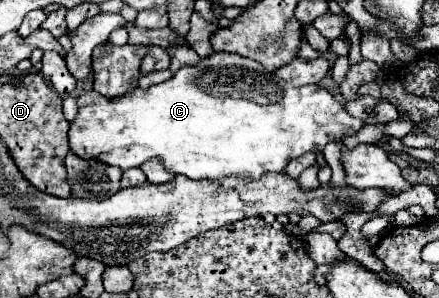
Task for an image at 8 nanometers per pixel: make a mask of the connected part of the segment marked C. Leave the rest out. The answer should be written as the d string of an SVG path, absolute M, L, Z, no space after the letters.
M217 52L217 54L211 54L211 56L205 56L199 60L199 64L195 66L183 66L181 70L177 70L173 74L173 78L161 82L161 84L155 84L155 86L149 86L147 90L141 90L141 88L135 88L133 92L125 94L125 96L117 96L117 98L105 98L101 96L99 92L95 90L89 90L89 92L81 92L77 96L77 106L79 106L79 112L75 116L75 120L71 122L69 126L69 148L83 160L99 160L107 166L119 166L121 170L129 170L129 168L139 168L143 162L147 162L149 158L159 158L165 166L165 170L169 170L171 174L183 174L187 178L195 178L195 180L201 180L201 178L209 178L209 180L217 180L217 178L225 178L225 176L233 176L233 174L239 174L239 176L247 176L247 178L259 178L263 172L281 172L285 170L285 166L293 160L293 158L299 158L303 156L305 152L323 152L325 144L331 142L331 140L343 140L351 134L355 134L359 128L363 128L363 122L359 118L353 118L351 114L347 114L343 110L343 106L321 86L317 84L311 84L311 86L291 86L289 82L277 78L275 74L267 72L259 62L251 60L251 58L245 58L245 56L239 56L239 54L227 54L227 52Z

